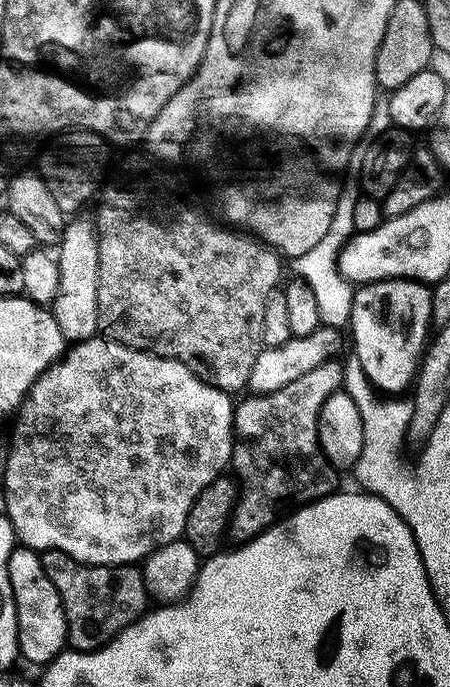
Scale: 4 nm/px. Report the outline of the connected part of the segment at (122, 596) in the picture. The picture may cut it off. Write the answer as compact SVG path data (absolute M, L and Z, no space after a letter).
M43 553L46 574L62 598L68 623L68 643L74 652L96 652L111 640L117 640L149 611L150 601L143 571L134 564L98 566L83 564L70 554Z

